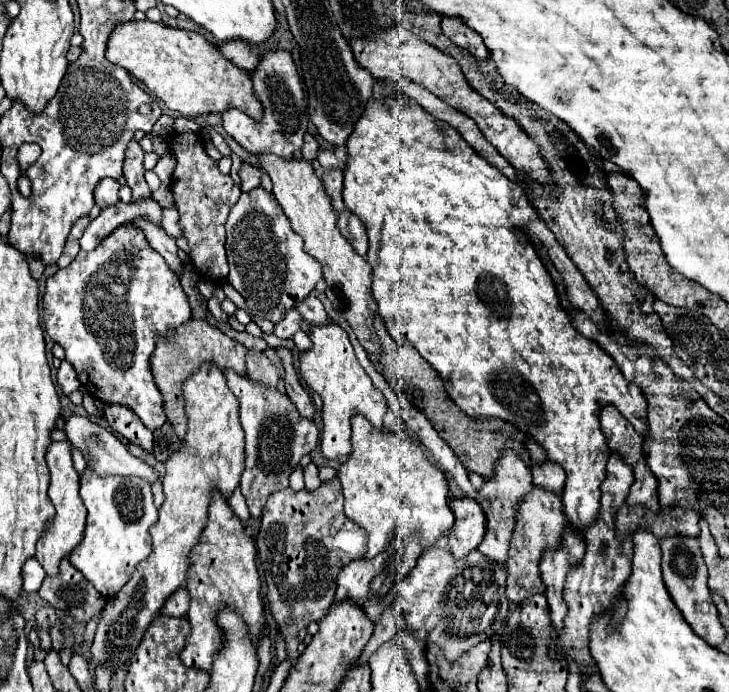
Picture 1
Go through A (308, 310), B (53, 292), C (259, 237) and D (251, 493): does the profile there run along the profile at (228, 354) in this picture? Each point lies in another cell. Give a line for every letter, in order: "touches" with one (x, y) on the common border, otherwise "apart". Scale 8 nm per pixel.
A: apart
B: touches (150, 367)
C: apart
D: touches (234, 371)

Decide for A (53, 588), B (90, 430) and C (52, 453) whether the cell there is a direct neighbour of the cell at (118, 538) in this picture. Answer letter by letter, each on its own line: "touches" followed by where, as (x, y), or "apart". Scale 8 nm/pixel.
A: touches (86, 579)
B: touches (128, 476)
C: touches (85, 518)

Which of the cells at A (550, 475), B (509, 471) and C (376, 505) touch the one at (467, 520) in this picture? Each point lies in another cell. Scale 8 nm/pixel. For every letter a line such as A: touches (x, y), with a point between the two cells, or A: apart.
A: apart
B: touches (485, 522)
C: touches (454, 519)

